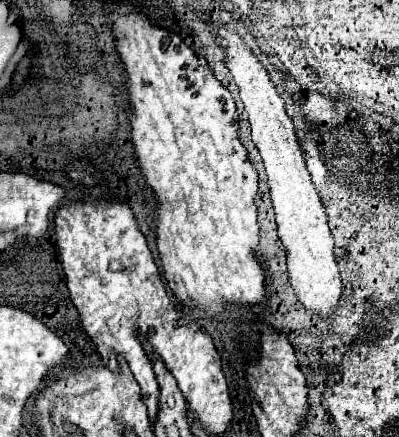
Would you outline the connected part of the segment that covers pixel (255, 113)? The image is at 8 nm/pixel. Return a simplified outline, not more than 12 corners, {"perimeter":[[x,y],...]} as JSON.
{"perimeter":[[211,23],[239,87],[299,301],[341,297],[333,237],[265,67]]}

